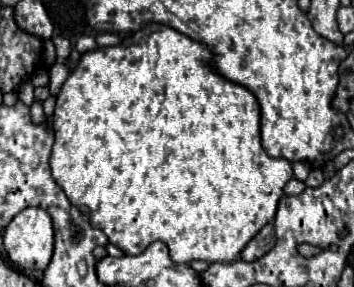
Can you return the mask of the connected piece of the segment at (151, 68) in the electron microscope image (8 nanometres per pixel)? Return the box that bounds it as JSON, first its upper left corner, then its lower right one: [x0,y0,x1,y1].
[50,22,292,262]

